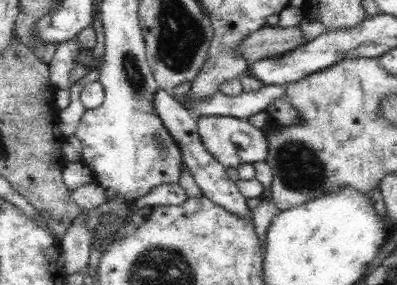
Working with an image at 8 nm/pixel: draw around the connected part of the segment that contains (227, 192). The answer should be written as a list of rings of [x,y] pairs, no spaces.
[[[157,88],[153,103],[156,103],[157,114],[164,123],[166,130],[173,136],[181,149],[182,160],[203,191],[203,195],[238,217],[252,217],[252,212],[246,206],[246,198],[236,187],[235,181],[230,180],[226,168],[218,160],[213,159],[213,156],[207,153],[203,147],[202,140],[198,135],[196,118],[192,116],[190,111],[172,94],[160,88]]]

